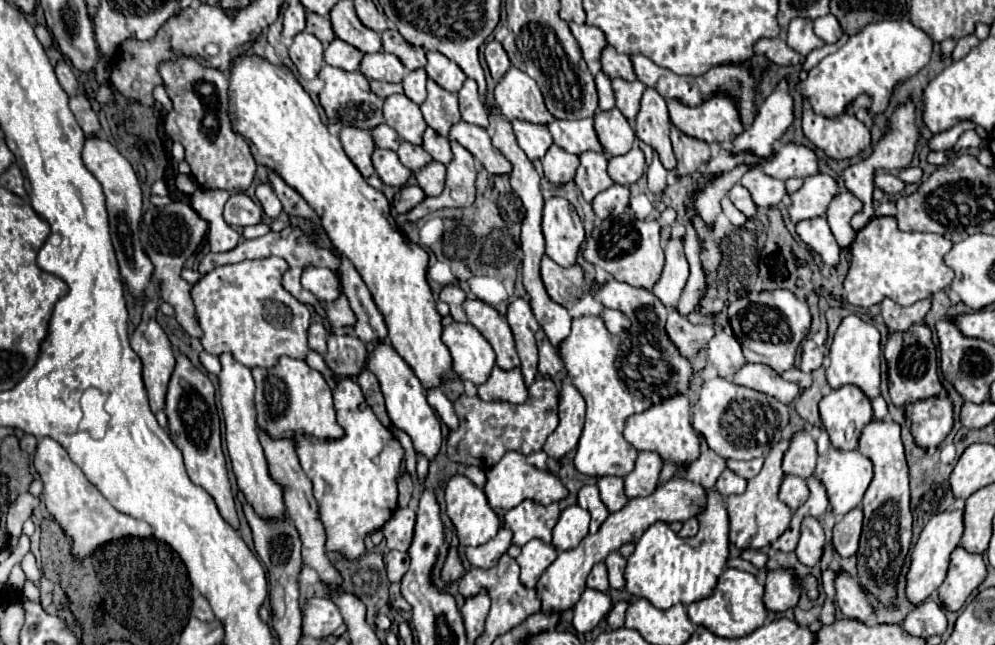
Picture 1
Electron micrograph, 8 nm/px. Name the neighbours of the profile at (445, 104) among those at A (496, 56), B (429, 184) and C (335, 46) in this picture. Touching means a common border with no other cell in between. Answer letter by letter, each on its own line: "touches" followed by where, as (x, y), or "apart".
A: apart
B: apart
C: apart

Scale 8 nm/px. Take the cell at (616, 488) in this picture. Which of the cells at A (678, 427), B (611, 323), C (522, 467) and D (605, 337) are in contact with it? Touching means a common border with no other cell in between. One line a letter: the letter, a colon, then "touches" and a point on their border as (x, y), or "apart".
A: apart
B: apart
C: apart
D: touches (611, 475)

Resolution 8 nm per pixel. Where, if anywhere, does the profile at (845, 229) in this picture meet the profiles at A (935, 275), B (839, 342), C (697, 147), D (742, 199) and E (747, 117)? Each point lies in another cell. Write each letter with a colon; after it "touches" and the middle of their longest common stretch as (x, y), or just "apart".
A: touches (853, 240)
B: apart
C: apart
D: apart
E: apart

